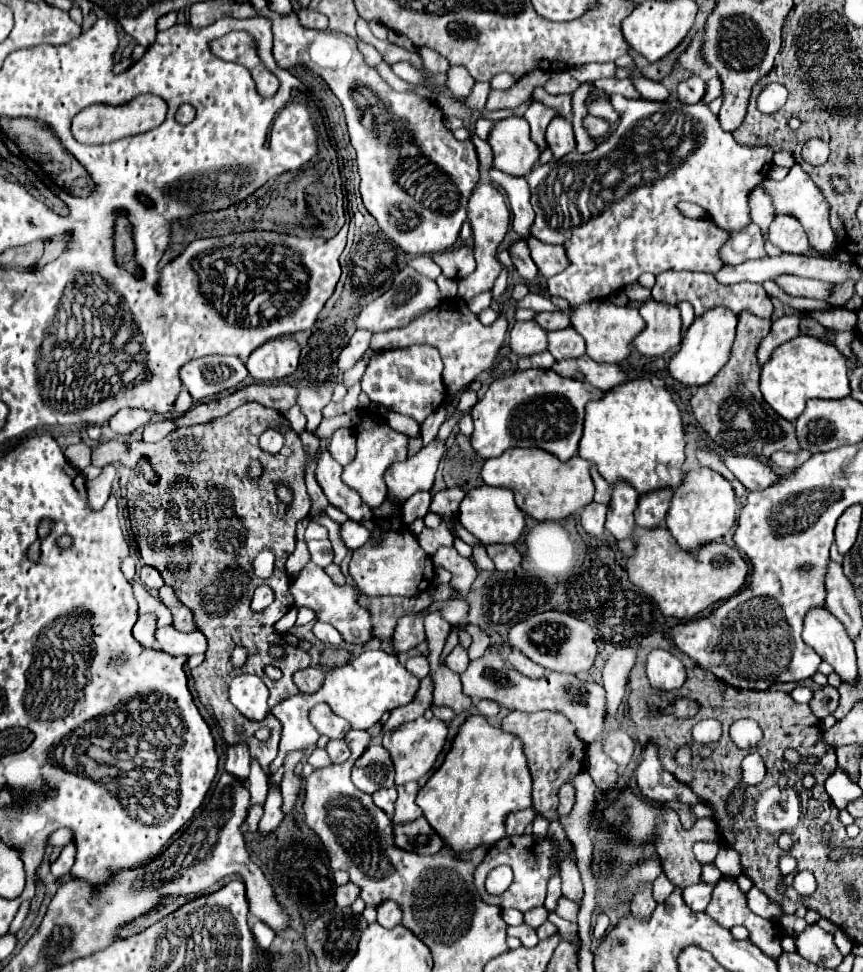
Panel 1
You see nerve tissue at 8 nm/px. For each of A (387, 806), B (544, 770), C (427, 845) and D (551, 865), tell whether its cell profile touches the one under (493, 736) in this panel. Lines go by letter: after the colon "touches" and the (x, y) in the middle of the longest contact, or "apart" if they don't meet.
A: apart
B: touches (524, 757)
C: touches (434, 830)
D: touches (497, 841)

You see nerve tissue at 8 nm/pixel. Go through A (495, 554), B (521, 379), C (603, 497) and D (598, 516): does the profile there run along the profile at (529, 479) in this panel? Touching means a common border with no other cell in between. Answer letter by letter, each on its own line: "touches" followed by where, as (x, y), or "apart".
A: apart
B: touches (528, 447)
C: touches (593, 484)
D: touches (585, 506)

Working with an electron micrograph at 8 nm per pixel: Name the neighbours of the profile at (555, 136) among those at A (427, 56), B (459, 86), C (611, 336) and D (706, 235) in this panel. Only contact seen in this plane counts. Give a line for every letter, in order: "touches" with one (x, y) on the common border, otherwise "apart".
A: apart
B: apart
C: apart
D: touches (564, 154)

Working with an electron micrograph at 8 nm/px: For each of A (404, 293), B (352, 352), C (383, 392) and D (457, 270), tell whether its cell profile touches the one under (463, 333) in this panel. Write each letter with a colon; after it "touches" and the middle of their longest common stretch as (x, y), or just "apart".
A: touches (412, 320)
B: touches (370, 340)
C: touches (431, 346)
D: apart

